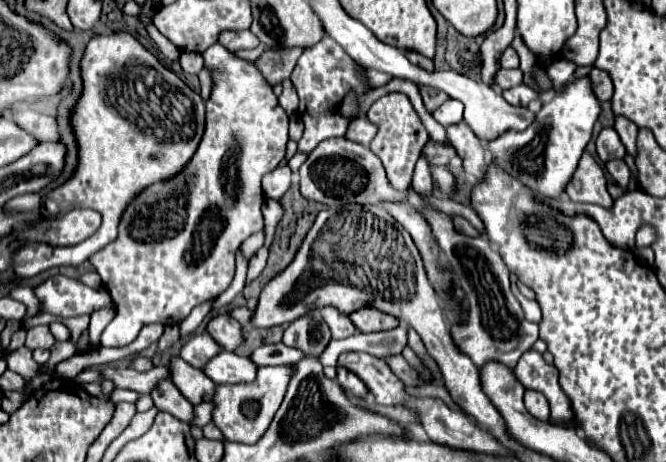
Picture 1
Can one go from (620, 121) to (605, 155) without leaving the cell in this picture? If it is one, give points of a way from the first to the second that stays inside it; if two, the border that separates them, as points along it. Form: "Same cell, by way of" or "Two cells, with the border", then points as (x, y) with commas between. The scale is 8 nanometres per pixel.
Two cells, with the border (614, 128), (615, 131), (619, 133), (619, 137), (621, 138), (623, 145), (625, 145), (626, 147), (626, 153)

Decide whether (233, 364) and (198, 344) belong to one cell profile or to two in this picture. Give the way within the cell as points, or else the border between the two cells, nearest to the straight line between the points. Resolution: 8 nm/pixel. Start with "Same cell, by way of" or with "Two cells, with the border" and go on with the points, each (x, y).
Two cells, with the border (203, 370), (207, 366), (207, 363), (211, 359), (213, 359), (213, 357), (216, 357), (219, 353), (221, 353), (222, 350)

